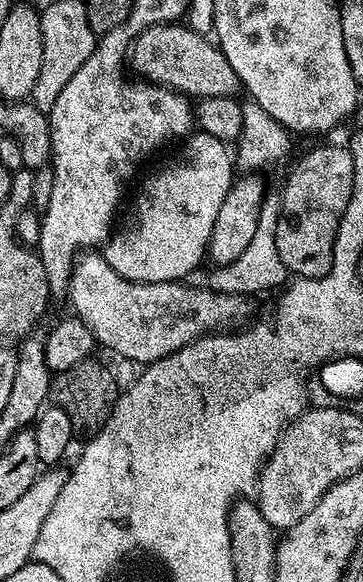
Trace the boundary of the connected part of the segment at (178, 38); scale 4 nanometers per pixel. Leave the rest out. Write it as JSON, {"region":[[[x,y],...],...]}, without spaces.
{"region":[[[180,22],[156,23],[141,31],[130,46],[129,65],[140,74],[140,78],[195,99],[236,98],[242,90],[238,74],[220,47]]]}

